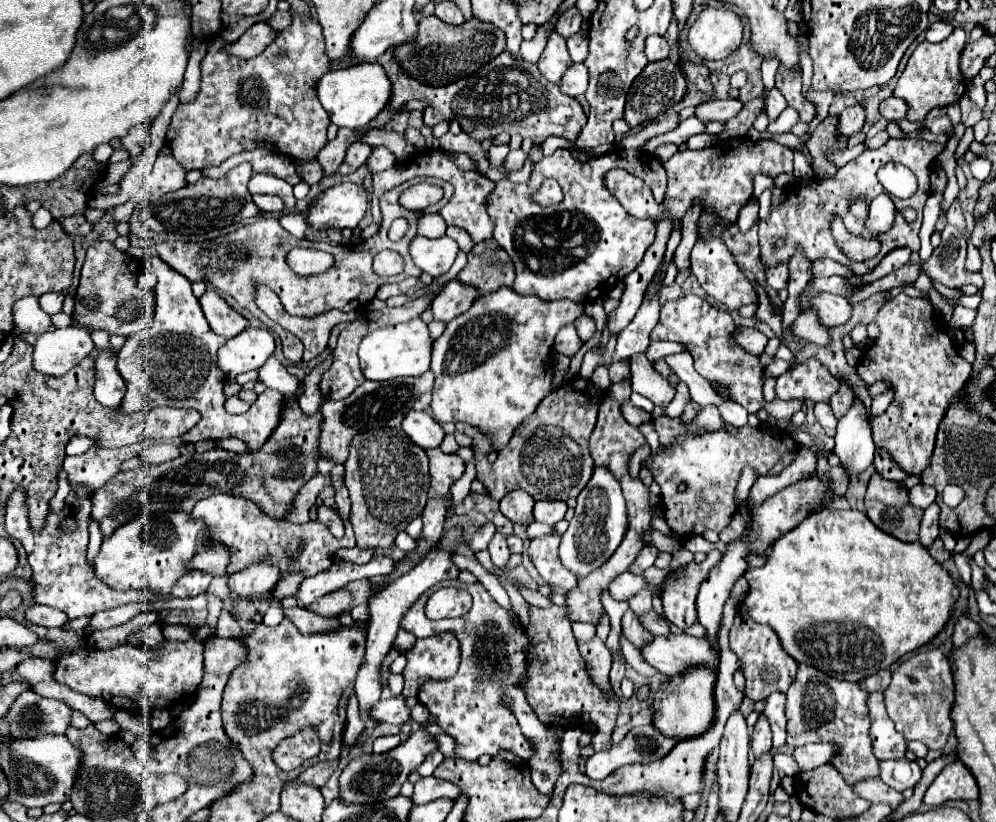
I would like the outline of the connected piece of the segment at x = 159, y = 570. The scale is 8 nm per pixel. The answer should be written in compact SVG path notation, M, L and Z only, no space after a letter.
M164 512L160 514L164 520L156 516L144 518L136 516L124 526L118 526L112 536L104 538L100 552L96 556L96 576L114 590L152 590L162 598L170 596L176 578L180 578L188 570L202 570L214 577L225 576L230 555L226 546L212 542L208 538L208 530L204 530L204 522L196 522L186 512Z

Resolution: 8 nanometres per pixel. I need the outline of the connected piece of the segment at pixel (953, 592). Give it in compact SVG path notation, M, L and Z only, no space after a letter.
M822 508L808 516L796 530L776 540L762 568L746 572L750 590L744 598L750 616L768 624L778 634L784 650L796 660L824 674L860 682L878 670L890 668L904 654L934 640L948 624L960 596L950 572L938 564L920 542L906 544L884 534L858 510Z

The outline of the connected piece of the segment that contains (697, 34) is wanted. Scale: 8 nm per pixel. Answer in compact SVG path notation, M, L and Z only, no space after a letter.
M706 8L688 30L688 44L702 60L728 58L742 40L740 16L728 8Z

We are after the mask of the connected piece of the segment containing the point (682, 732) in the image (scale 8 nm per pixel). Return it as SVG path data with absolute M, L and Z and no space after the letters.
M696 668L688 670L682 676L668 678L668 682L662 684L660 692L654 698L654 726L664 734L664 736L678 736L680 740L690 738L694 734L702 734L714 718L714 700L712 700L712 688L714 688L716 672L706 670L706 668Z

